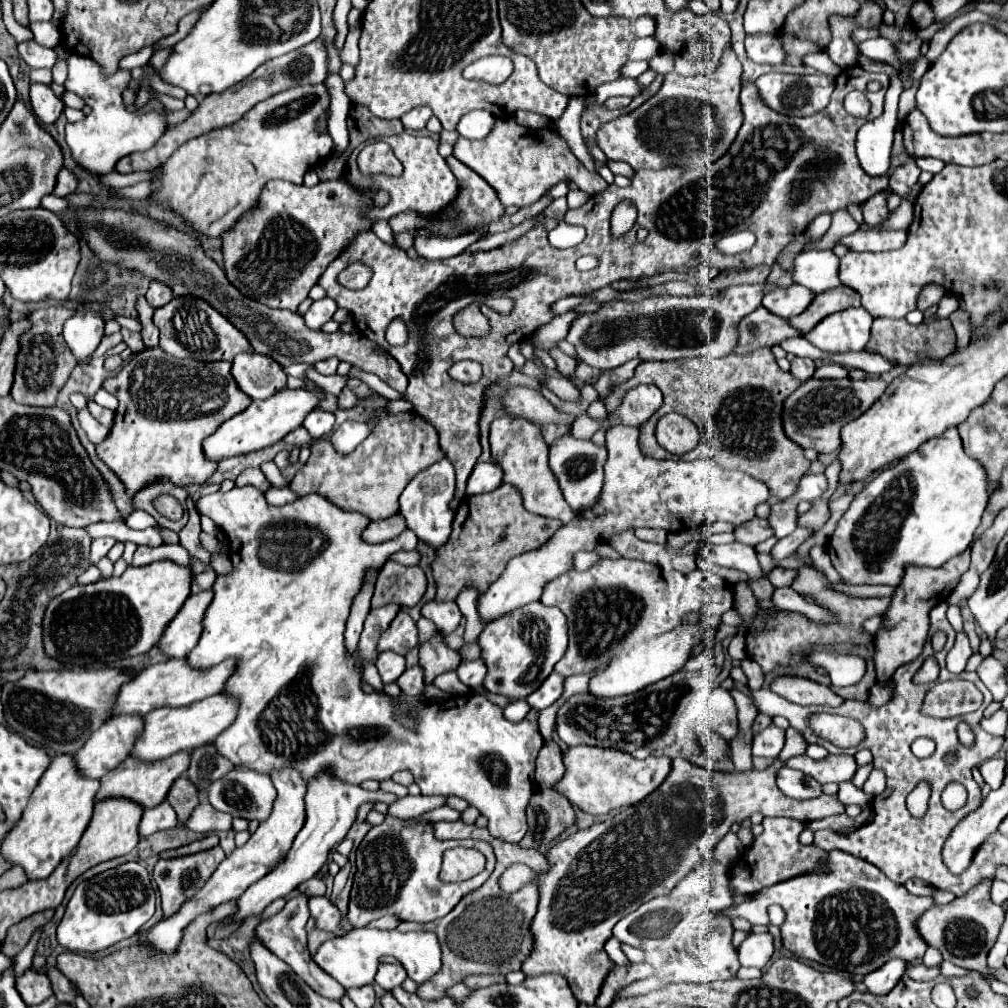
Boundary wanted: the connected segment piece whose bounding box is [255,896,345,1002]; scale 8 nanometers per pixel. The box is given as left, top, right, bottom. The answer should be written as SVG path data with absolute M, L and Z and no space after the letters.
M304 896L295 897L287 901L285 907L281 912L267 918L265 922L261 922L257 928L255 928L255 936L259 938L259 942L263 946L267 946L277 958L281 958L283 962L287 962L291 966L291 970L305 982L309 984L317 994L329 998L329 1000L335 1000L335 1002L341 1002L341 998L345 996L345 990L343 986L331 978L329 974L325 974L323 970L319 970L319 966L315 966L313 958L309 956L309 950L307 950L307 932L305 932L305 924L311 916L308 909L308 898Z

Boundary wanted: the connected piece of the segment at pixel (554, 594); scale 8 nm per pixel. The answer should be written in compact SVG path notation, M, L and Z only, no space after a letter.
M603 560L587 572L571 570L543 590L541 602L557 606L569 620L569 648L555 664L561 676L591 674L607 668L619 650L627 650L635 636L659 636L681 622L679 608L669 602L669 586L655 564L639 560Z

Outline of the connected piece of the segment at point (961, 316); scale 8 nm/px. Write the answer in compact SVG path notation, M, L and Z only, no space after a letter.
M961 310L951 312L949 319L956 333L956 346L965 347L971 340L970 319L969 315Z

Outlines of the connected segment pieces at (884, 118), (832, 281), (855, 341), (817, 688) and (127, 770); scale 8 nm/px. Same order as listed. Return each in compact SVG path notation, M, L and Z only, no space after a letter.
M895 74L891 76L891 86L887 90L885 112L881 114L881 118L875 118L873 122L867 120L857 132L857 158L863 170L873 178L885 176L891 166L891 146L897 124L899 94L899 74Z
M805 250L795 260L793 282L815 290L815 294L839 286L839 258L833 254L833 250Z
M851 308L823 318L805 338L825 352L863 350L869 342L871 314L863 308Z
M777 676L769 688L775 694L781 694L789 702L809 706L809 704L835 704L839 706L843 698L839 698L829 686L813 682L801 676Z
M177 752L165 760L157 760L157 762L143 762L139 758L127 758L125 762L121 762L121 766L117 766L115 770L107 772L101 778L101 790L97 794L97 800L103 800L105 796L125 796L131 798L135 802L139 802L145 808L151 808L155 804L161 804L171 788L171 784L189 768L189 752Z

